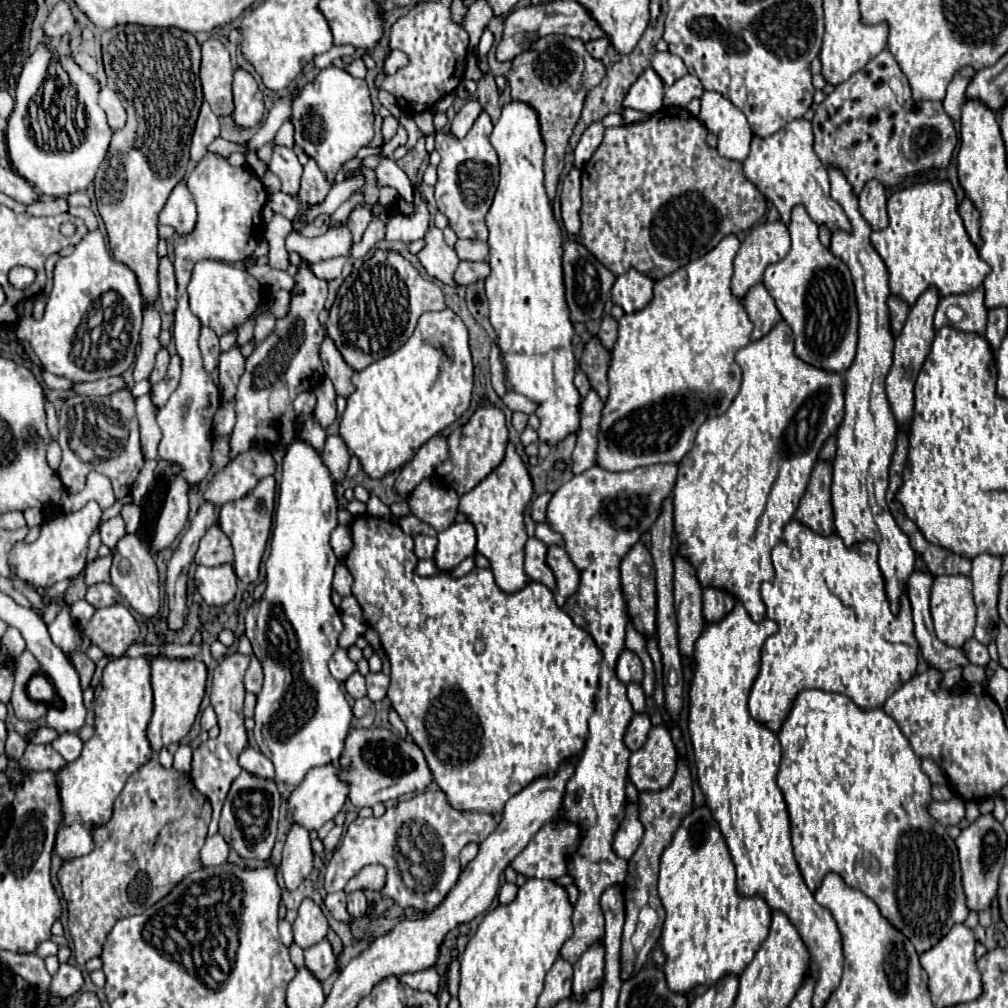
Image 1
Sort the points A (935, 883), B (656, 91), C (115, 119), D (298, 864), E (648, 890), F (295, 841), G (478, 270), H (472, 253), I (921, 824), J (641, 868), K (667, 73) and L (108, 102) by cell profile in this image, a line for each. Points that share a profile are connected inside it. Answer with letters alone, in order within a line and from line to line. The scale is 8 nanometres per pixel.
A I
B
C L
D F
E J
G
H
K

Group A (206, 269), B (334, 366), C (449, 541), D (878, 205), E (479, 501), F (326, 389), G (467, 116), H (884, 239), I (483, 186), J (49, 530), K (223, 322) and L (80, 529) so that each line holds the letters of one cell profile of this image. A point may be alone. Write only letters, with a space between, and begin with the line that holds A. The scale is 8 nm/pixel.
A K
B
C
D
E
F
G
H
I
J L

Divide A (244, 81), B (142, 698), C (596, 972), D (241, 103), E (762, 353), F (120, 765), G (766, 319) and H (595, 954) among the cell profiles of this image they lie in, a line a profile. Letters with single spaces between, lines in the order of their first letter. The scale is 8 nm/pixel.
A D
B F
C H
E
G

